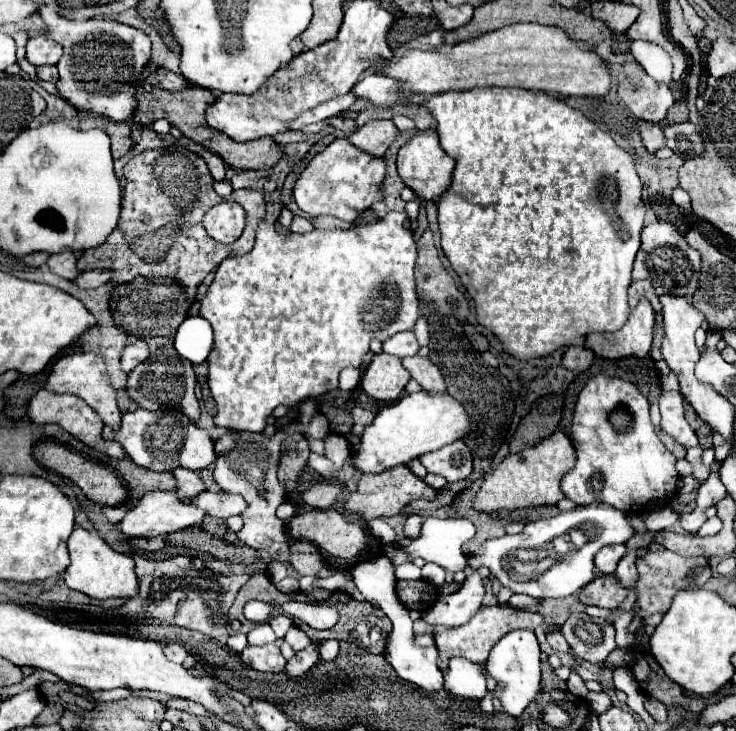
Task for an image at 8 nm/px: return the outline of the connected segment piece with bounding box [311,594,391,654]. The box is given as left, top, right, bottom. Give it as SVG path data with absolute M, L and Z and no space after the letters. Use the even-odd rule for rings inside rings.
M341 594L341 598L349 600L343 604L343 616L339 618L339 622L325 632L311 632L311 640L313 642L321 642L323 638L335 638L335 640L357 640L357 644L373 654L383 654L385 652L385 644L387 644L387 636L391 632L391 620L387 618L387 624L381 624L381 628L377 626L379 620L379 610L371 604L365 602L357 602L351 596Z

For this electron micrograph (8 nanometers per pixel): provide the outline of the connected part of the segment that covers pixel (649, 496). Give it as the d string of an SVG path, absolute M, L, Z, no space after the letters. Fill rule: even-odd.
M597 374L597 376L589 378L577 398L573 420L569 426L569 436L575 446L575 452L577 452L577 462L561 478L561 490L577 506L603 502L625 514L645 514L649 510L663 508L673 500L673 496L677 492L677 482L679 482L679 472L675 468L677 458L657 438L651 418L649 418L649 402L635 384L631 384L623 378L607 376L607 374ZM615 410L627 410L627 414L631 416L631 422L625 432L615 430L613 424L609 422L609 414Z

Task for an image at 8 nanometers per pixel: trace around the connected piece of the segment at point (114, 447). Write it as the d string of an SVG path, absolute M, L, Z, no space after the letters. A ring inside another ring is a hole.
M41 388L29 402L29 418L35 422L35 424L59 424L65 432L73 434L77 440L81 440L83 444L107 454L107 456L113 456L113 458L123 458L125 456L125 450L119 442L113 442L113 440L103 440L101 436L101 430L103 430L103 420L101 416L91 408L87 406L79 396L71 396L71 394L57 394L57 392L49 392L45 388Z

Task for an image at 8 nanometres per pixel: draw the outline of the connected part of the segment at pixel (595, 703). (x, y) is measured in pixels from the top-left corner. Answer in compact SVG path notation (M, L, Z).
M589 692L587 702L589 702L593 714L603 714L603 710L607 710L607 706L611 706L611 698L607 692Z

